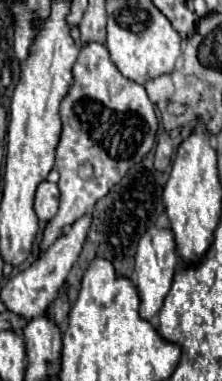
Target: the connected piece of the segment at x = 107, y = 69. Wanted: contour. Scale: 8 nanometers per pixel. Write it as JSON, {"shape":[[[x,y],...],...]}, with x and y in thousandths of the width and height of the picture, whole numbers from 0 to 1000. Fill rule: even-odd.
{"shape":[[[437,108],[356,123],[356,150],[329,171],[329,223],[275,265],[266,307],[284,339],[248,402],[248,444],[275,459],[275,533],[257,564],[203,596],[185,654],[212,654],[275,617],[284,591],[338,585],[419,554],[428,533],[689,391],[716,339],[698,281],[653,228],[554,202],[500,165],[473,118]]]}

